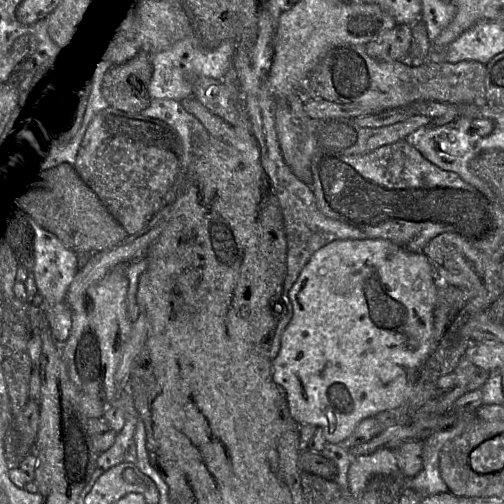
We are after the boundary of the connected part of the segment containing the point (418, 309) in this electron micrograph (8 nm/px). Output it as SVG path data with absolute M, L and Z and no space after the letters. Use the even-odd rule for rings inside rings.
M386 239L334 240L314 252L289 290L293 314L282 334L279 353L272 360L273 379L285 390L292 417L299 424L308 423L321 427L327 442L341 444L363 419L374 417L382 411L403 404L413 392L421 366L433 351L434 311L439 300L439 293L440 282L426 255L423 252L415 253L404 250Z

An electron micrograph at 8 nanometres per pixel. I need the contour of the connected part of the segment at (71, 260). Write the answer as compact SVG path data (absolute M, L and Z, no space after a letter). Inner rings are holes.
M25 216L34 235L32 276L41 297L41 305L47 313L51 332L57 342L63 345L71 328L71 310L66 303L66 294L79 270L78 254L66 247L55 234L43 228L35 219Z

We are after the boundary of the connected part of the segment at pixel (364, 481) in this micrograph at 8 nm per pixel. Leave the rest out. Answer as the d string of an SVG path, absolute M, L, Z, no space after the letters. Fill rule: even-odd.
M381 449L371 454L358 455L353 458L348 470L350 493L358 501L373 476L388 475L398 471L397 459L391 449Z

